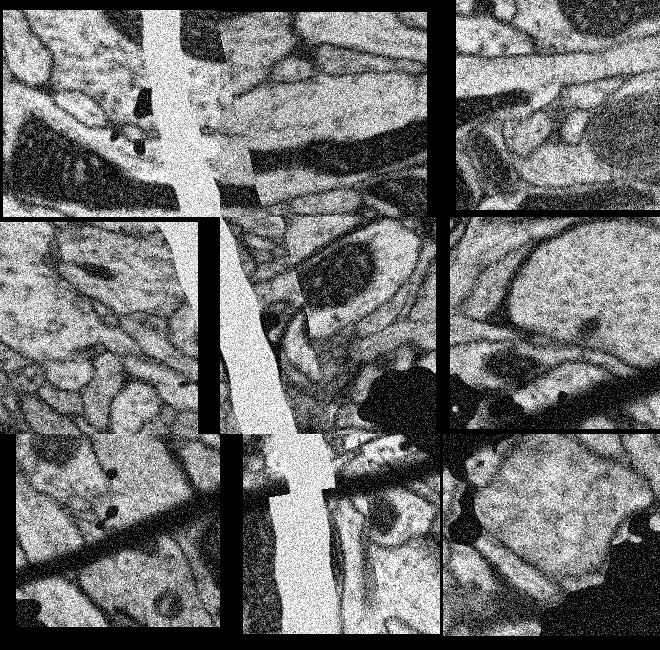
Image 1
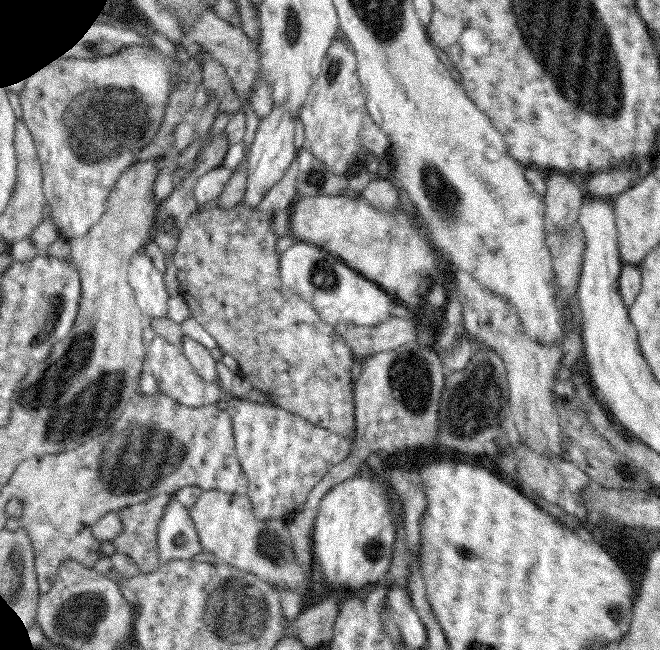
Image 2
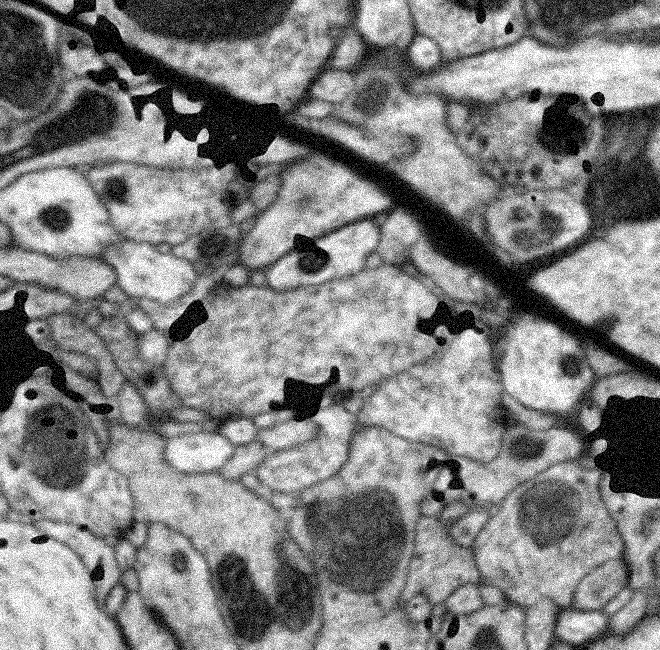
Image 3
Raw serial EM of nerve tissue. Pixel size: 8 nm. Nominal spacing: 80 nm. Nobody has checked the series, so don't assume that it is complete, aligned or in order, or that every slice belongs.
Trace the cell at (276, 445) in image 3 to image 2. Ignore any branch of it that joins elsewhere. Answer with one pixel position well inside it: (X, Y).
(200, 358)

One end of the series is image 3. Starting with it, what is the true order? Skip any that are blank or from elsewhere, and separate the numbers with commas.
3, 2, 1

